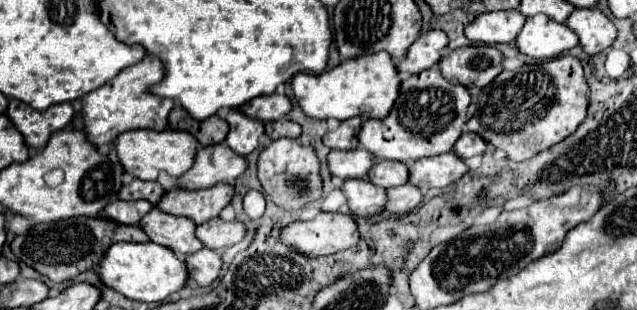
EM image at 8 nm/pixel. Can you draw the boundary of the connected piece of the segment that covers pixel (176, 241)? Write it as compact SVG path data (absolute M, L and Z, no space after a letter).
M152 208L142 218L140 226L148 234L150 242L162 244L174 250L174 254L188 256L188 254L194 254L198 248L202 248L202 242L194 234L196 224L190 218L172 216L158 208Z

